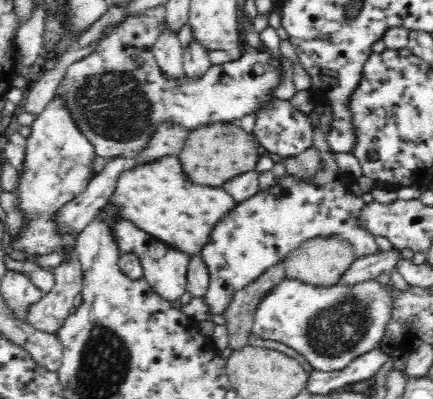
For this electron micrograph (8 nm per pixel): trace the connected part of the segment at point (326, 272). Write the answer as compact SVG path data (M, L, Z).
M309 240L284 260L285 278L297 279L312 287L337 285L343 272L351 266L352 262L355 262L352 250L343 240Z

